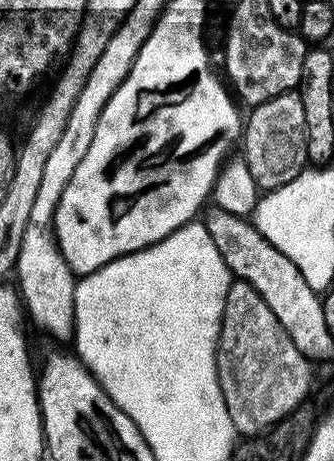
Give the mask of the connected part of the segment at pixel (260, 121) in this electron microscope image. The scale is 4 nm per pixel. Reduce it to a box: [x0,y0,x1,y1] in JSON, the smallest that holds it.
[241,95,308,190]

